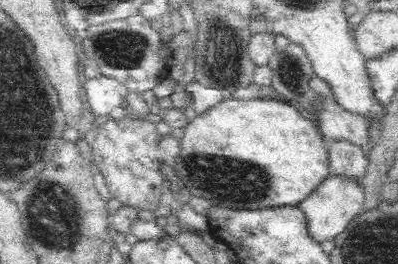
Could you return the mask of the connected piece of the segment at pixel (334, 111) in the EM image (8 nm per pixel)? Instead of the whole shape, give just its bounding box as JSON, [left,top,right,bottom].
[318,99,371,148]

